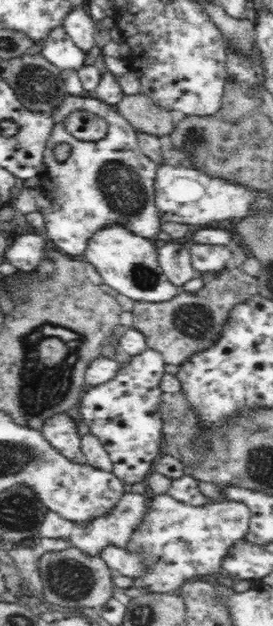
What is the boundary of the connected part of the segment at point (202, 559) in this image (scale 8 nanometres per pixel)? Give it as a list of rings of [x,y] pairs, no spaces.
[[[168,492],[155,495],[124,545],[126,553],[138,556],[142,564],[140,575],[132,577],[132,589],[176,594],[194,577],[216,575],[230,545],[250,531],[250,522],[248,506],[237,501],[196,507],[174,499]]]

